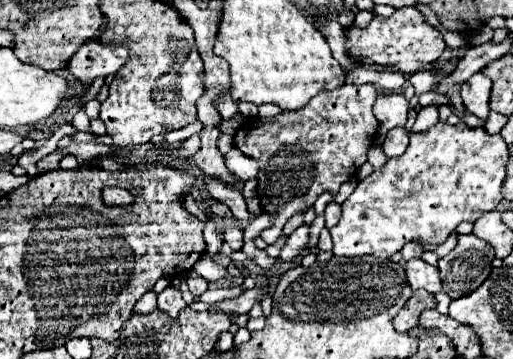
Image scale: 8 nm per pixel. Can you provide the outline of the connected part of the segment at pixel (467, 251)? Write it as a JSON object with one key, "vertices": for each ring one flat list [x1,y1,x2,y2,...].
{"vertices":[[458,234,456,248,440,262,442,290,450,298,462,298,474,292,492,272,494,250,474,234]]}

